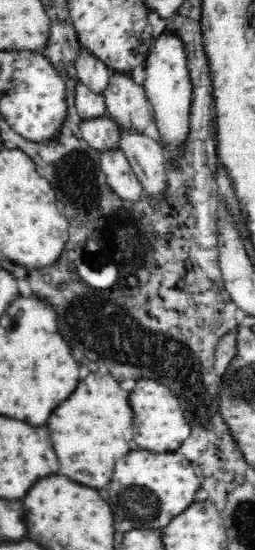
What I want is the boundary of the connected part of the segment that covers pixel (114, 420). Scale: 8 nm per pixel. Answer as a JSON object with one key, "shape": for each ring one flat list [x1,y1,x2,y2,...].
{"shape":[[88,374,74,394,54,410,48,420,48,430,60,460,60,472,78,484,104,488,112,480,116,458,122,458,132,450,130,442,134,428,128,392,122,390,110,374]]}

